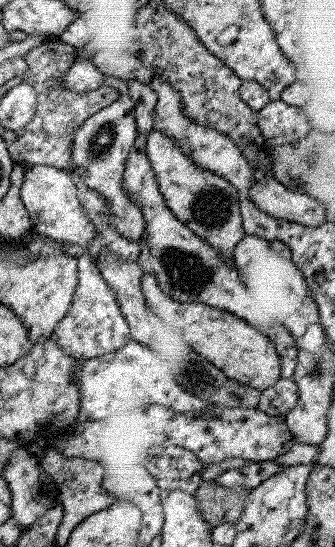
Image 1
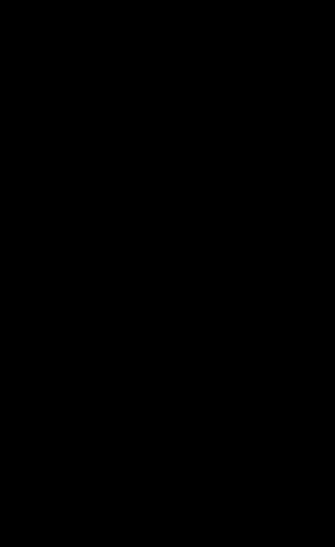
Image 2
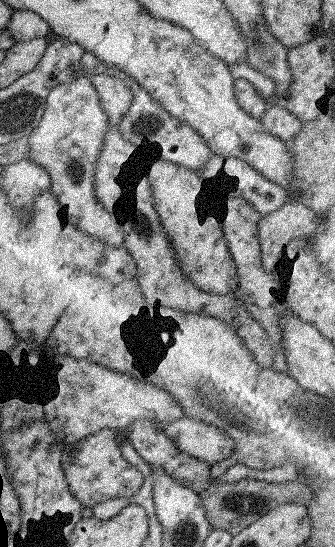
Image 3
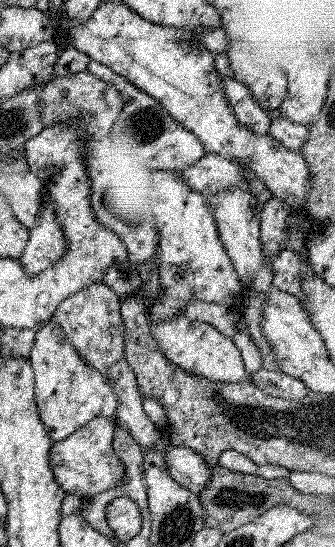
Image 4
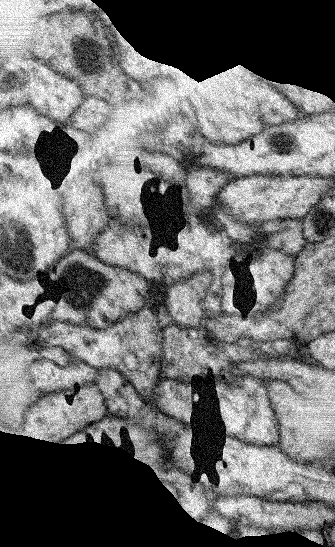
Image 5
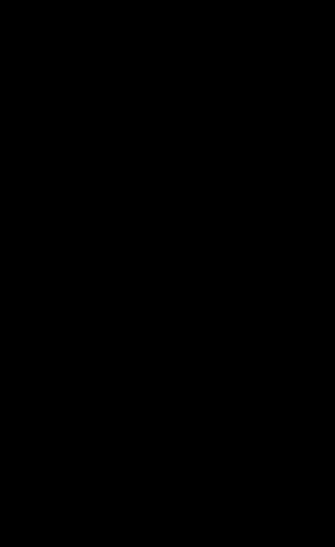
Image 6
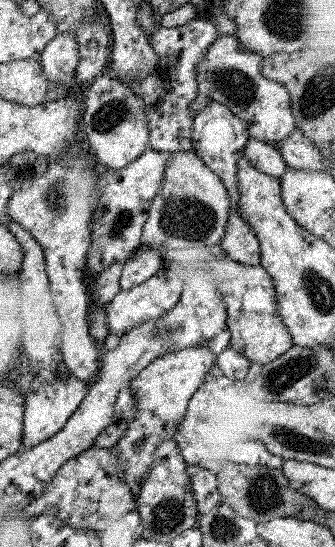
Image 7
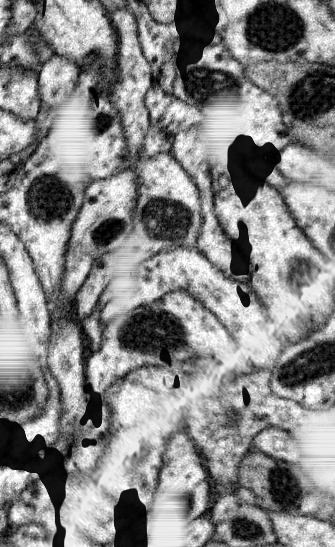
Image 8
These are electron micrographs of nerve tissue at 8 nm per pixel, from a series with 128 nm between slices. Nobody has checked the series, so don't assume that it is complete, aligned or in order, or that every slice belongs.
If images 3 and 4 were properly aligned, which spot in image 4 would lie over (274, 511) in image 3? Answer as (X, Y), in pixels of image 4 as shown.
(268, 506)

